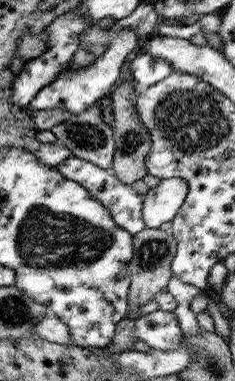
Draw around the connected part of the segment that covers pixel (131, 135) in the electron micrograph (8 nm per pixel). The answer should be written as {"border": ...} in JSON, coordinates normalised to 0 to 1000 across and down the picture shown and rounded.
{"border":[[[549,210],[515,215],[498,236],[468,247],[468,270],[481,273],[481,346],[494,378],[485,417],[472,449],[511,470],[523,483],[557,486],[583,472],[600,472],[626,457],[621,415],[647,388],[647,357],[638,341],[613,333],[596,304],[574,283],[574,228]]]}

